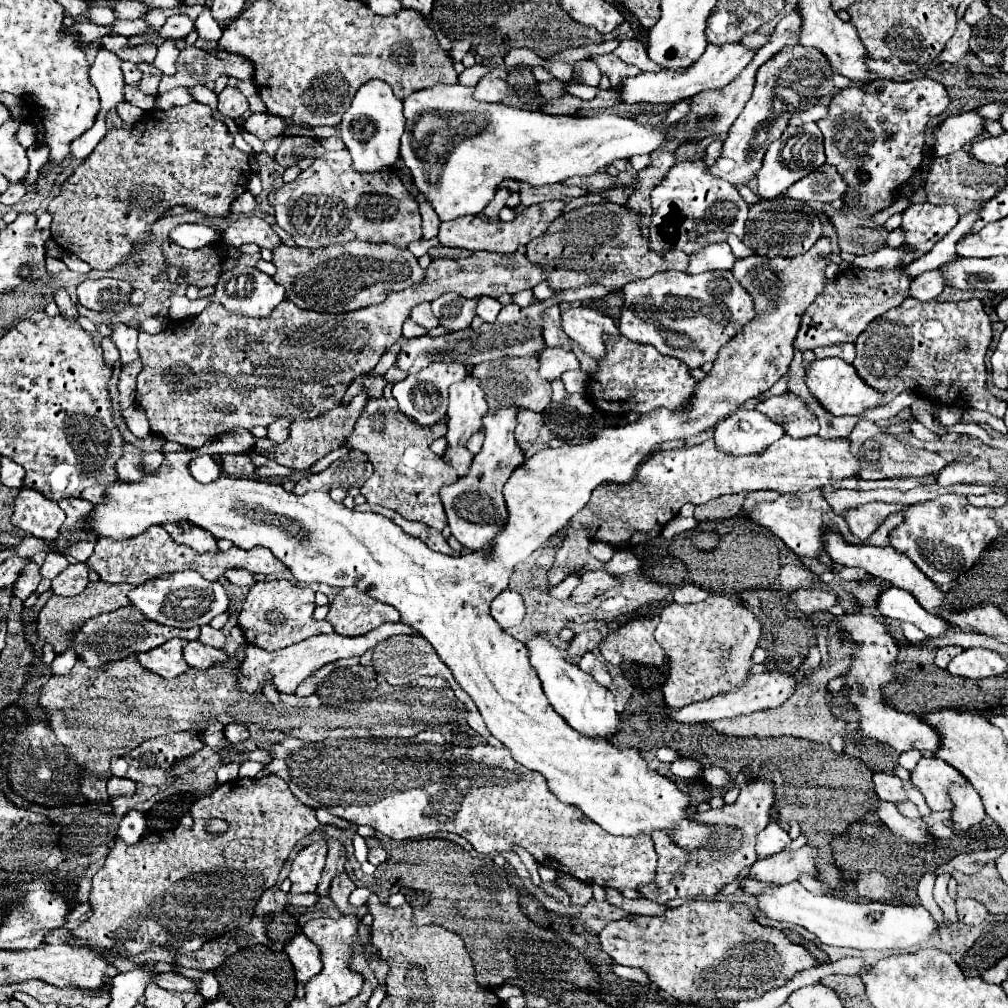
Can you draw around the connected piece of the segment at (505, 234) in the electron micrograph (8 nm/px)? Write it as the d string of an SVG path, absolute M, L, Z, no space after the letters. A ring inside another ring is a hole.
M581 197L581 199L575 199L571 203L563 203L563 201L551 201L551 203L537 203L537 205L531 205L527 209L521 209L517 211L515 219L511 223L503 223L503 221L485 221L481 217L459 217L459 219L453 219L453 221L447 221L447 223L441 223L439 227L439 243L445 245L445 247L457 247L457 249L471 249L471 251L491 251L491 253L515 253L519 249L523 249L531 239L543 235L549 227L549 223L559 217L561 213L569 211L569 209L575 209L579 205L585 205L589 199L587 197Z

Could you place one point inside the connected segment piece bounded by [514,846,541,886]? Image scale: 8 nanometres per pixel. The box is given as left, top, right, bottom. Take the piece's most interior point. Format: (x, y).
(533, 867)

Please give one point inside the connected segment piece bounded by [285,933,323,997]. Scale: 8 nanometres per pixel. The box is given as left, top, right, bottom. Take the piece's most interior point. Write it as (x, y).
(302, 952)

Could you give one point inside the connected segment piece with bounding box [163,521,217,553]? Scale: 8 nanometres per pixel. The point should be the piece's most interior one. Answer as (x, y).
(191, 535)

